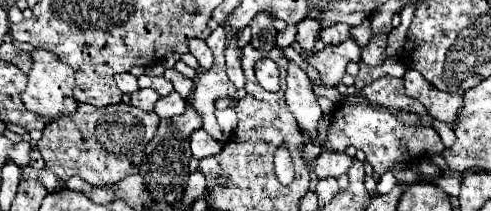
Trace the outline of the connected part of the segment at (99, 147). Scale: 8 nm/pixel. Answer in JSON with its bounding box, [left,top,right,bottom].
[37,102,159,186]

